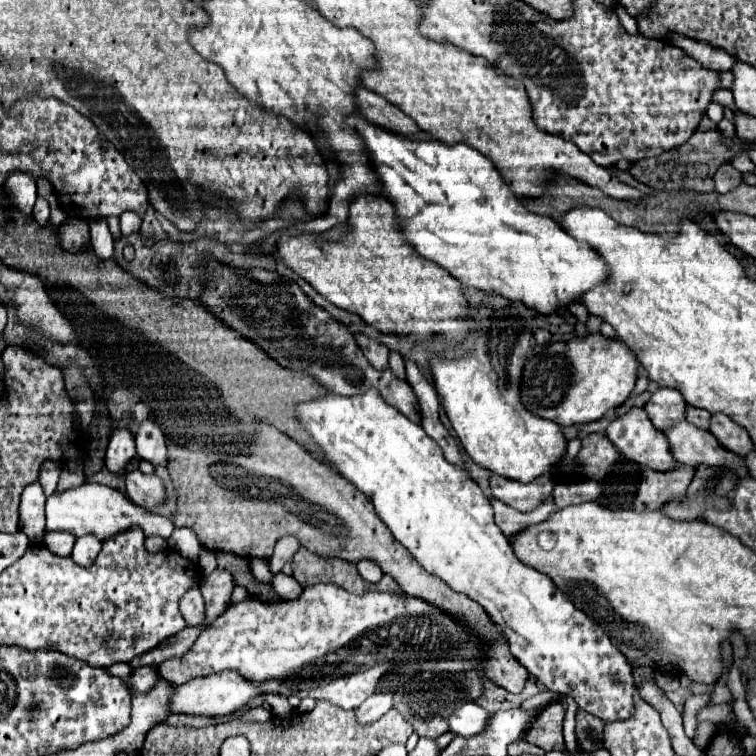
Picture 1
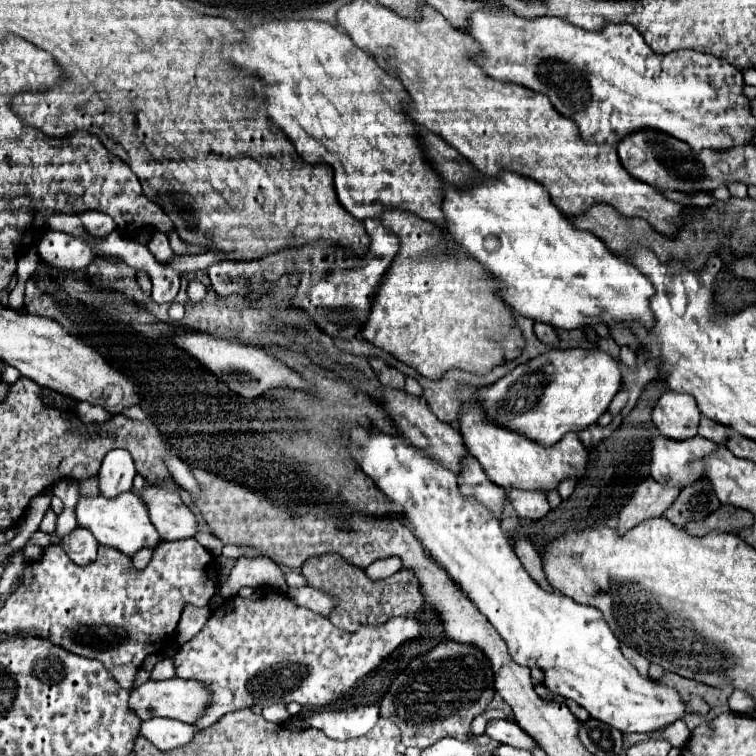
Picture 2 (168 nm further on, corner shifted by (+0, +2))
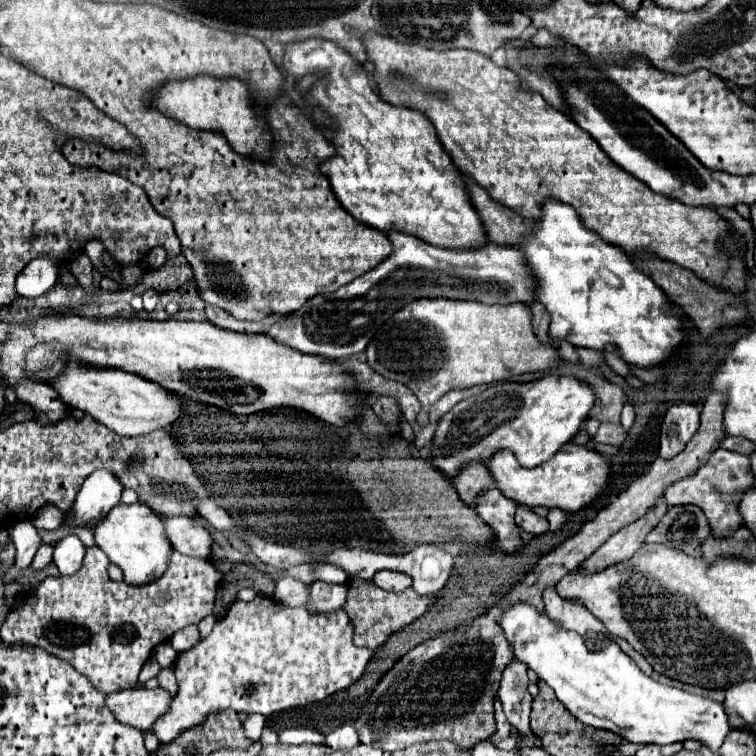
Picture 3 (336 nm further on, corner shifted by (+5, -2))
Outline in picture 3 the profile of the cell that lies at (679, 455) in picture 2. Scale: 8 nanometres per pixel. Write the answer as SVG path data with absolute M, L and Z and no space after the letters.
M719 449L713 453L713 457L705 467L701 467L695 475L671 485L663 497L669 507L675 507L675 505L701 507L701 511L705 511L705 517L709 519L711 533L715 537L729 537L737 527L743 525L743 519L739 515L739 499L741 499L741 493L749 491L753 485L755 485L755 477L751 473L749 455Z

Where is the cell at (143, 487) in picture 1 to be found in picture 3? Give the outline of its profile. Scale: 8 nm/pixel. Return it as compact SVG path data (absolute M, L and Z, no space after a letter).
M163 517L163 523L175 551L199 559L211 559L213 539L201 521L191 517Z

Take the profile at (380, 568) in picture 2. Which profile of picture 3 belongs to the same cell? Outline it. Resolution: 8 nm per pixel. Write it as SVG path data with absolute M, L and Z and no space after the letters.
M379 571L379 573L375 573L373 581L381 589L387 589L387 591L393 591L393 593L403 591L405 587L411 587L411 583L413 583L413 579L409 575L397 573L397 571Z

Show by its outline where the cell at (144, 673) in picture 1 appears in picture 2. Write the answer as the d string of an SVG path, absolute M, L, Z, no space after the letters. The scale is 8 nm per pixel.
M168 657L160 659L160 661L154 665L154 669L150 671L150 679L152 679L152 681L172 679L172 677L176 677L176 673L174 673L174 663L172 663Z

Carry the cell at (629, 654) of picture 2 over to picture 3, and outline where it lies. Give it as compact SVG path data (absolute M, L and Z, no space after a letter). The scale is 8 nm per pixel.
M553 589L545 591L545 611L551 615L553 621L561 623L561 627L569 631L577 629L579 635L587 635L589 631L597 633L599 637L607 635L605 627L601 627L597 617L593 617L583 605L561 599Z

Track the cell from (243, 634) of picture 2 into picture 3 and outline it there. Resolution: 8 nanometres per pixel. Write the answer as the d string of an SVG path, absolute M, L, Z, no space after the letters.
M261 595L249 603L235 601L229 607L229 613L215 623L209 637L179 655L175 665L179 693L169 705L169 711L157 719L157 723L153 723L151 733L155 733L161 745L167 745L183 731L203 723L209 713L217 713L227 707L235 709L237 713L271 715L275 711L323 701L335 691L341 691L357 681L373 657L371 649L353 645L353 631L352 622L342 607L321 615L309 615L305 609L281 607L269 597Z

